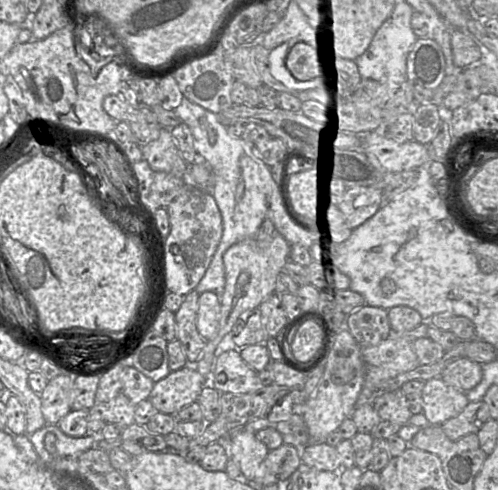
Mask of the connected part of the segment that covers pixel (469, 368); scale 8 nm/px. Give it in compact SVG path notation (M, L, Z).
M468 358L454 360L440 375L440 378L447 385L463 392L467 392L477 386L482 377L482 364Z

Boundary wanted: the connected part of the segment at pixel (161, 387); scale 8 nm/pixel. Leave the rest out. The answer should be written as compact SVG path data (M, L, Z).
M187 365L154 383L148 400L157 413L174 415L197 402L205 385L204 376L194 366Z

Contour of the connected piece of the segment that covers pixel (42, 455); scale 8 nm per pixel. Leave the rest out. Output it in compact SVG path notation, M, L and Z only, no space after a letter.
M45 424L29 436L39 458L40 463L56 462L75 453L81 453L97 446L92 434L83 437L72 437L65 434L57 424Z

